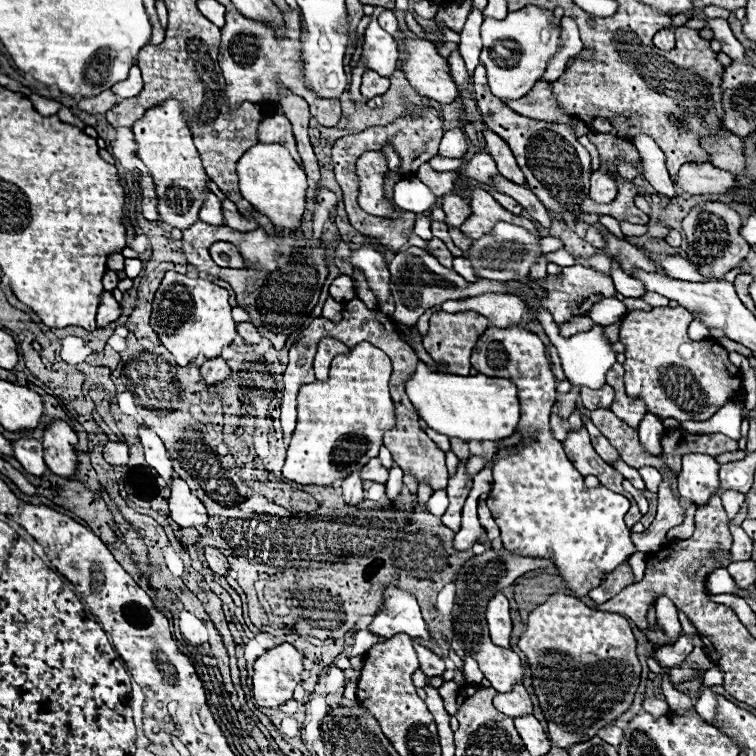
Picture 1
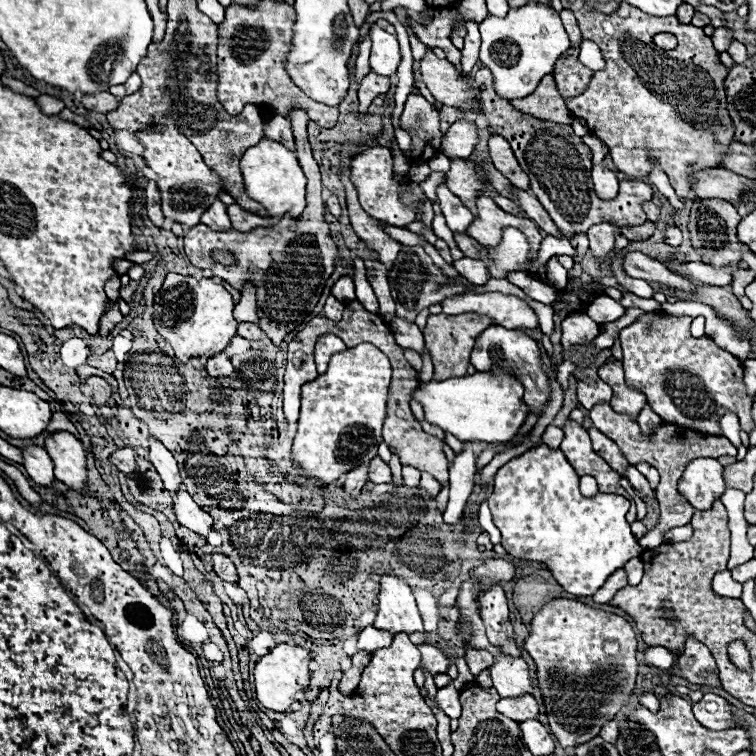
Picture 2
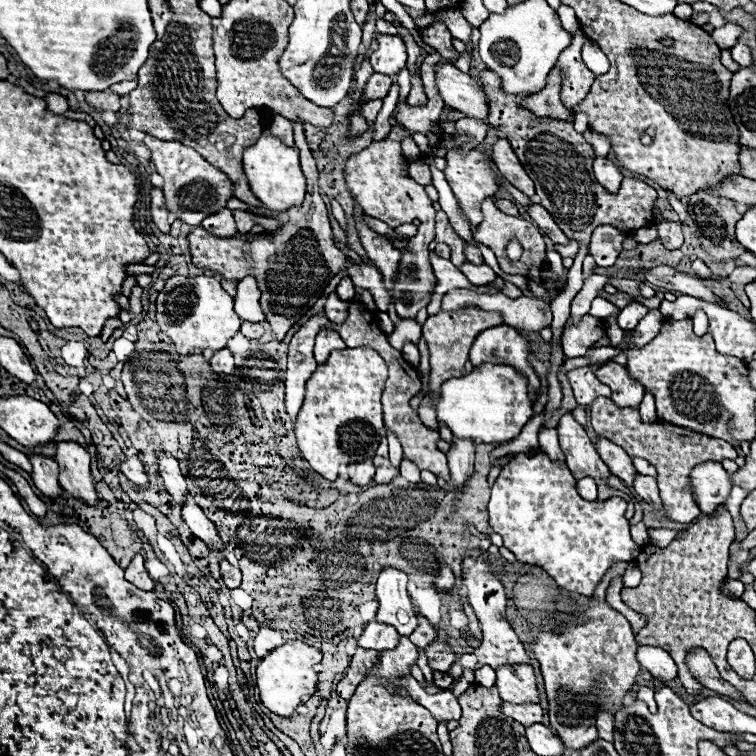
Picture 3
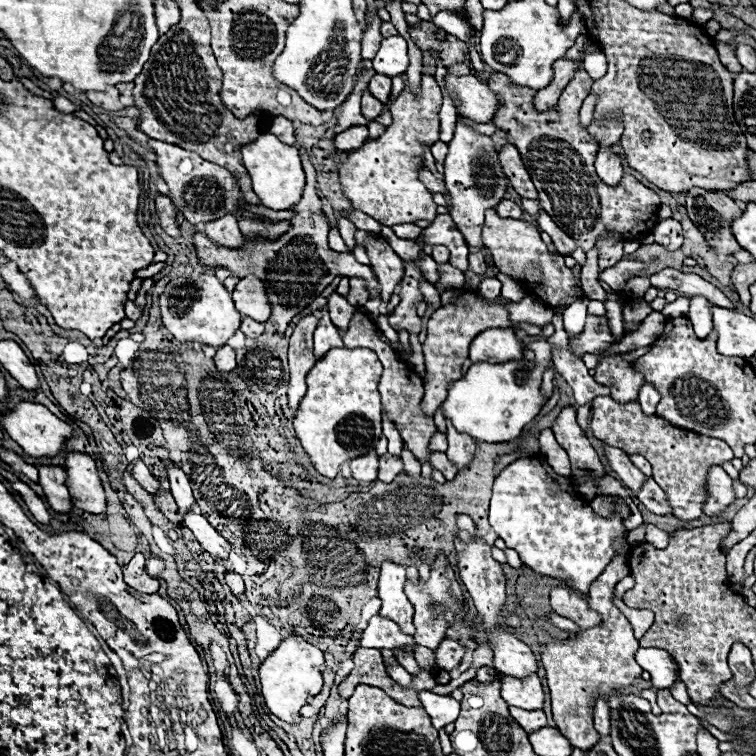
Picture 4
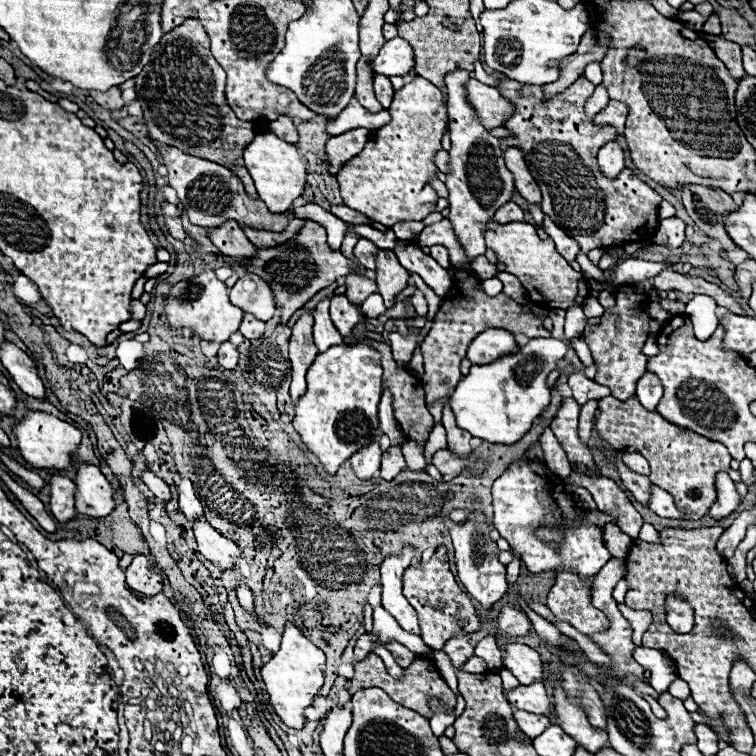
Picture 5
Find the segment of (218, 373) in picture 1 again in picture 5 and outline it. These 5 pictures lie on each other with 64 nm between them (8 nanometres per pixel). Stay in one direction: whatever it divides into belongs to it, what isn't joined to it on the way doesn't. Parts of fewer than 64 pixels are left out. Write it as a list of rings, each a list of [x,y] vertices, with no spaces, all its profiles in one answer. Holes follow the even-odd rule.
[[[224,342],[218,350],[218,364],[220,368],[226,368],[226,370],[234,370],[236,364],[238,364],[238,350],[234,344],[230,342]]]

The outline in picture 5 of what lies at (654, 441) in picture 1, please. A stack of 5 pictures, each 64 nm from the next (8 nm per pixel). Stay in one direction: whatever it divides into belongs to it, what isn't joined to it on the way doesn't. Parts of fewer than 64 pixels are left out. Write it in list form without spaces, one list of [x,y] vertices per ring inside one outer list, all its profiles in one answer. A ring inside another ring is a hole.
[[[644,374],[642,380],[638,382],[638,388],[636,388],[636,398],[640,400],[640,404],[646,408],[646,410],[656,410],[656,404],[660,402],[662,398],[662,386],[660,386],[660,380],[656,380],[652,374]]]

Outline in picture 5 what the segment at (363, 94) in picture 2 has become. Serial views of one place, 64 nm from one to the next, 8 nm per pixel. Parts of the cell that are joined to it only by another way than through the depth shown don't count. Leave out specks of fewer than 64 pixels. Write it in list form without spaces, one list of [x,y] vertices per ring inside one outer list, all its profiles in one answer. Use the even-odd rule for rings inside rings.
[[[382,74],[374,76],[374,92],[376,92],[376,98],[380,100],[380,104],[384,108],[388,108],[390,102],[392,102],[394,90],[392,90],[392,84],[390,84],[390,80],[386,76],[382,76]]]

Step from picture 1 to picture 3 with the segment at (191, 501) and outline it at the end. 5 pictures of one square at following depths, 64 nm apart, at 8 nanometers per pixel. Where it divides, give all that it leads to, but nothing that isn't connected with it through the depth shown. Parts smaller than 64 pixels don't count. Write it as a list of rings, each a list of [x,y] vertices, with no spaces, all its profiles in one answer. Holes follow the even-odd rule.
[[[190,496],[182,502],[182,520],[188,524],[188,528],[194,532],[194,536],[204,540],[210,548],[222,548],[222,540],[216,534],[214,522],[206,518],[202,508],[196,506]]]

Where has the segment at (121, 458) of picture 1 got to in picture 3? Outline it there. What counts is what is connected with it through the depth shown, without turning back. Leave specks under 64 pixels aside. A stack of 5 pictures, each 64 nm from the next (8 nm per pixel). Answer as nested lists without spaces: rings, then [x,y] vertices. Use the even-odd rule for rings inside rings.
[[[128,456],[122,464],[120,464],[120,470],[122,474],[132,480],[134,484],[148,484],[148,478],[144,474],[144,466],[142,462],[138,460],[138,456]]]

